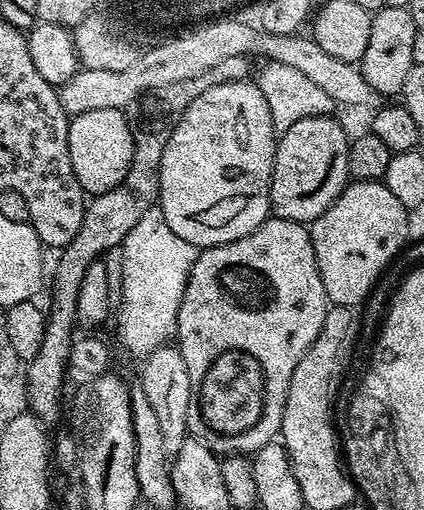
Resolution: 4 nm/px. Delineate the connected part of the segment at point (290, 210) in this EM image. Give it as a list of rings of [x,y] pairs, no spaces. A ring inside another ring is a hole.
[[[328,114],[301,118],[278,137],[271,179],[271,211],[278,219],[310,225],[311,221],[325,214],[325,210],[329,210],[331,203],[347,187],[349,183],[347,174],[349,135],[347,136],[346,130],[333,117],[334,115]]]

